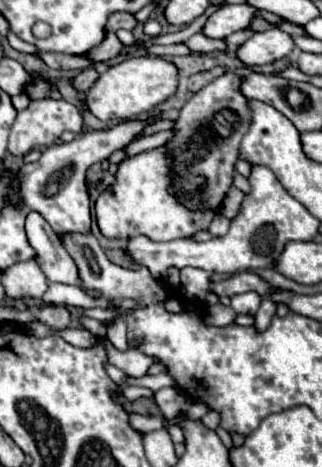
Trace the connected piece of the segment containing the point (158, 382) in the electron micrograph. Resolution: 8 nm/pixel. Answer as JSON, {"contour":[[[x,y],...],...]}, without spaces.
{"contour":[[[158,364],[158,374],[146,374],[140,378],[128,376],[126,384],[131,386],[146,387],[151,389],[153,392],[164,387],[170,387],[176,390],[180,390],[178,389],[173,378],[168,375],[165,367],[161,364]]]}

